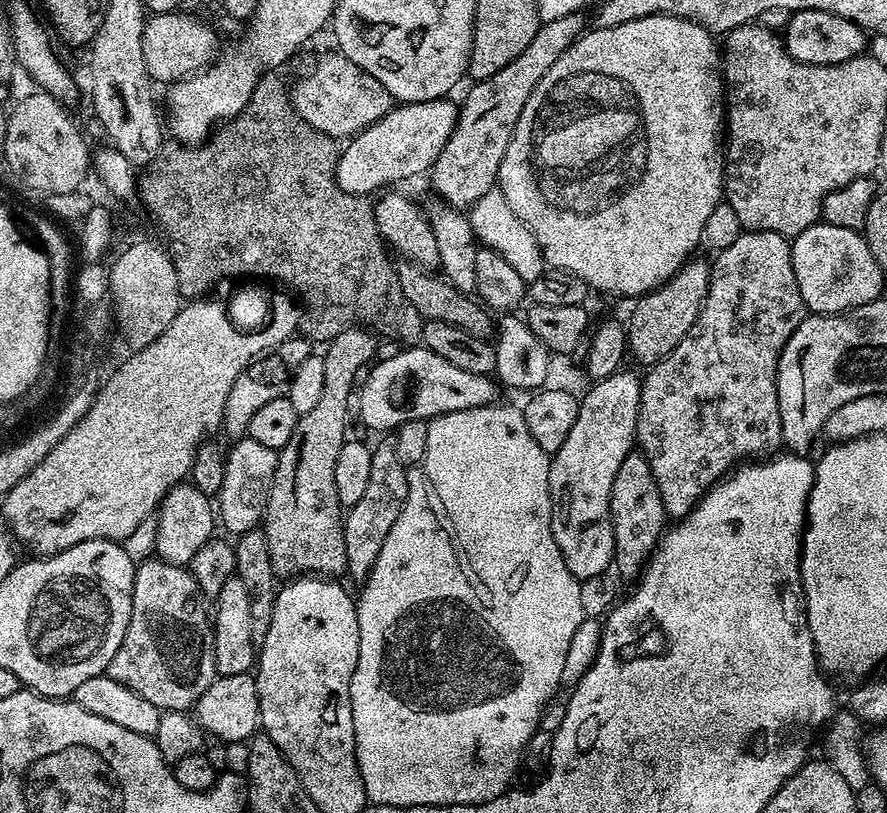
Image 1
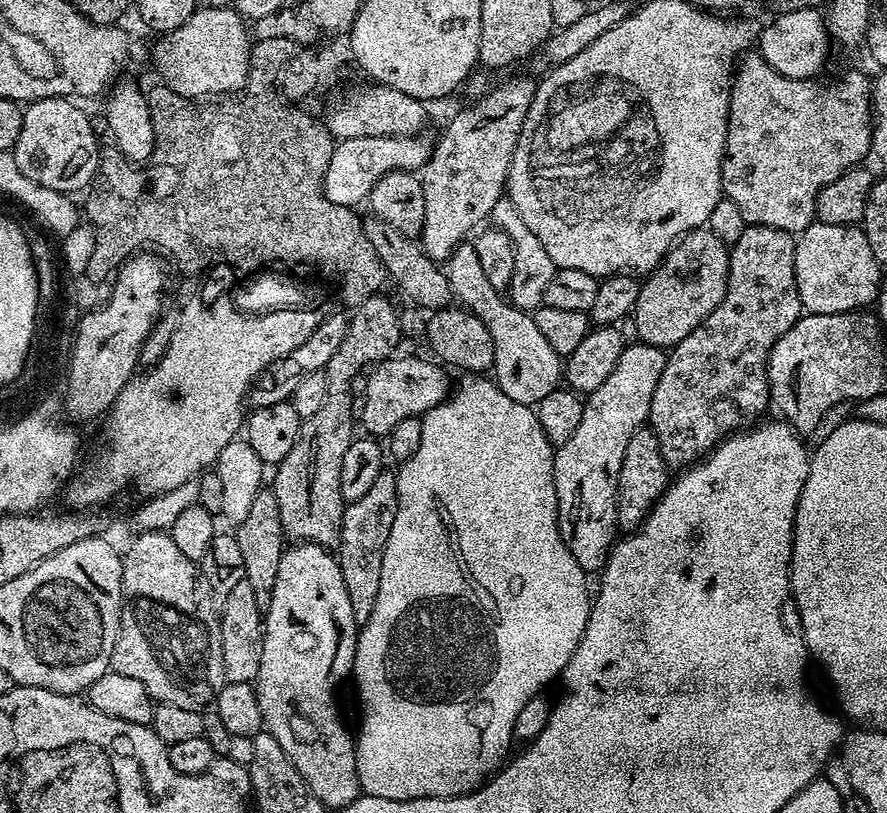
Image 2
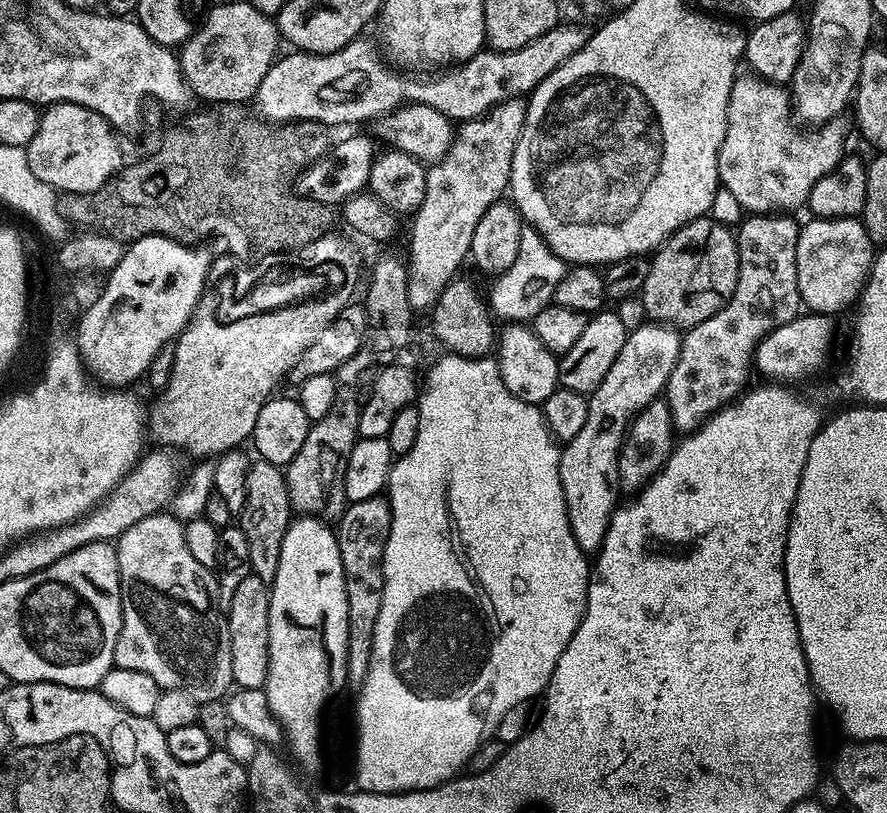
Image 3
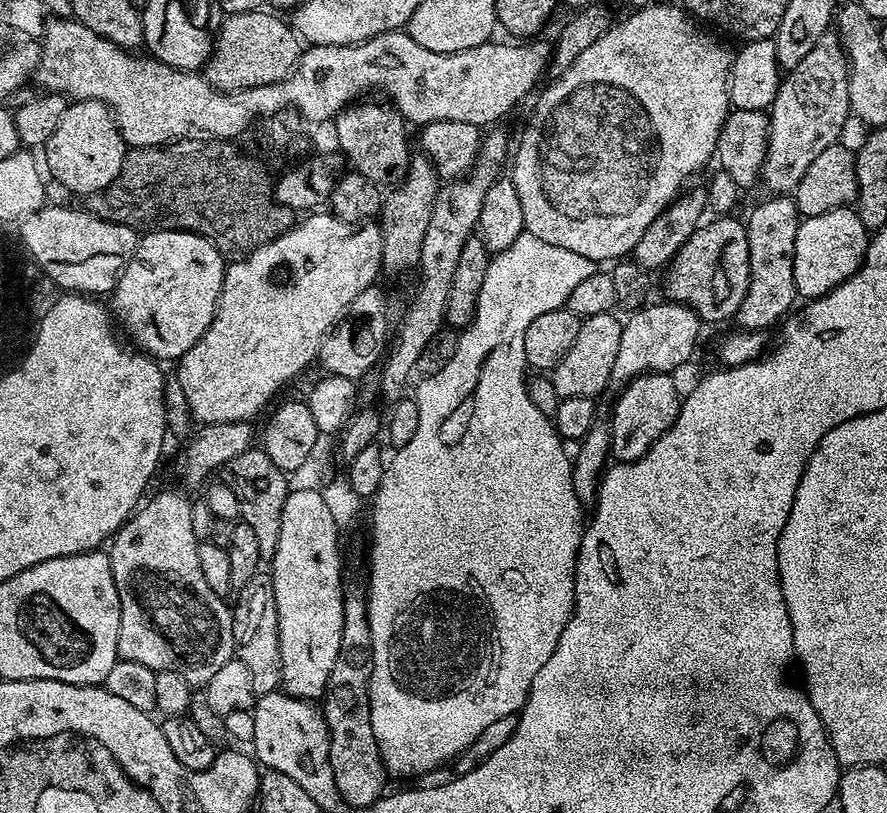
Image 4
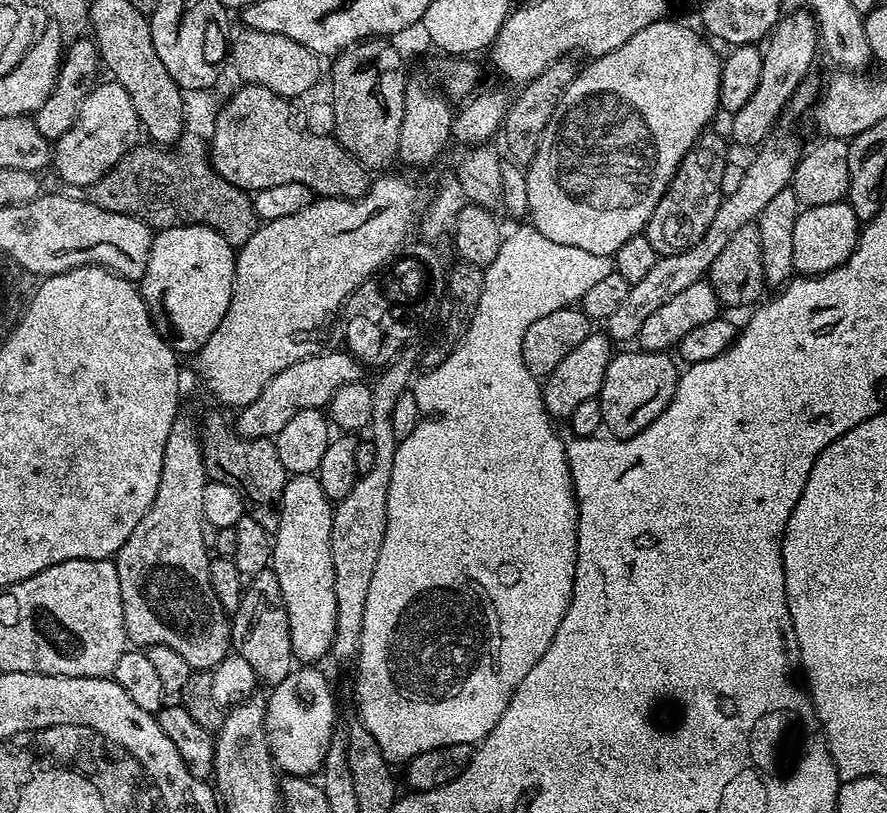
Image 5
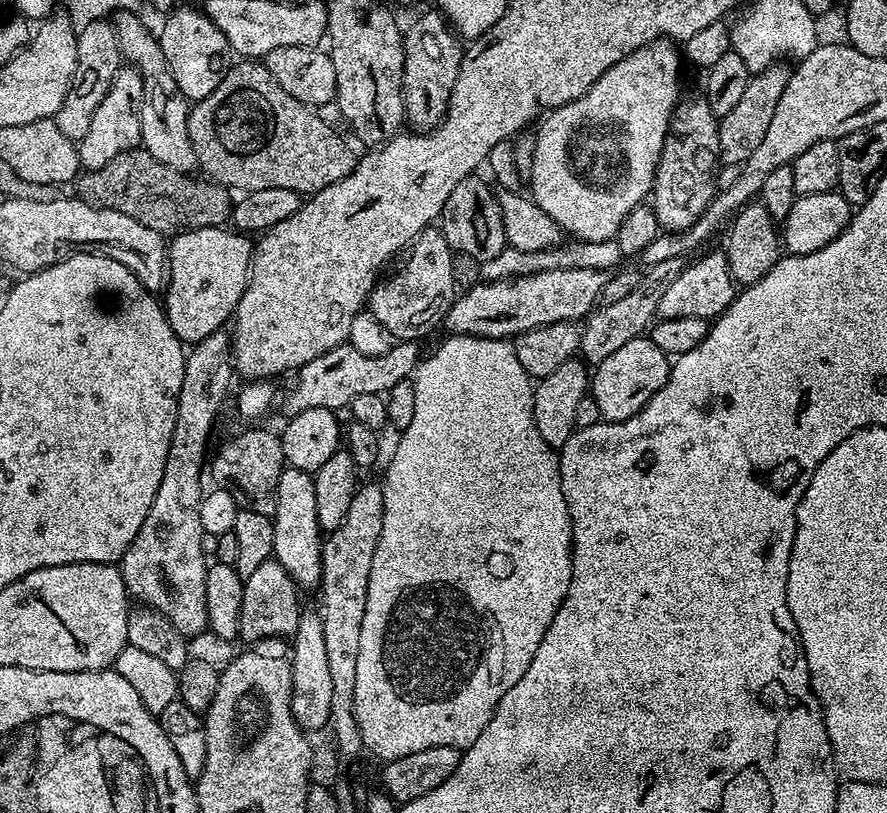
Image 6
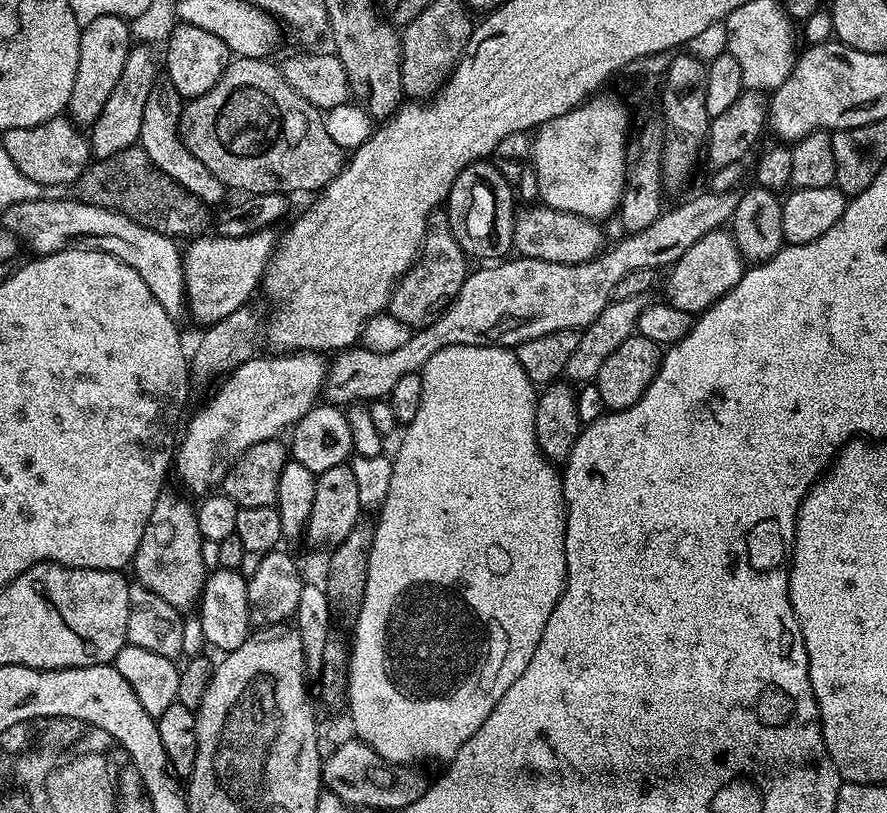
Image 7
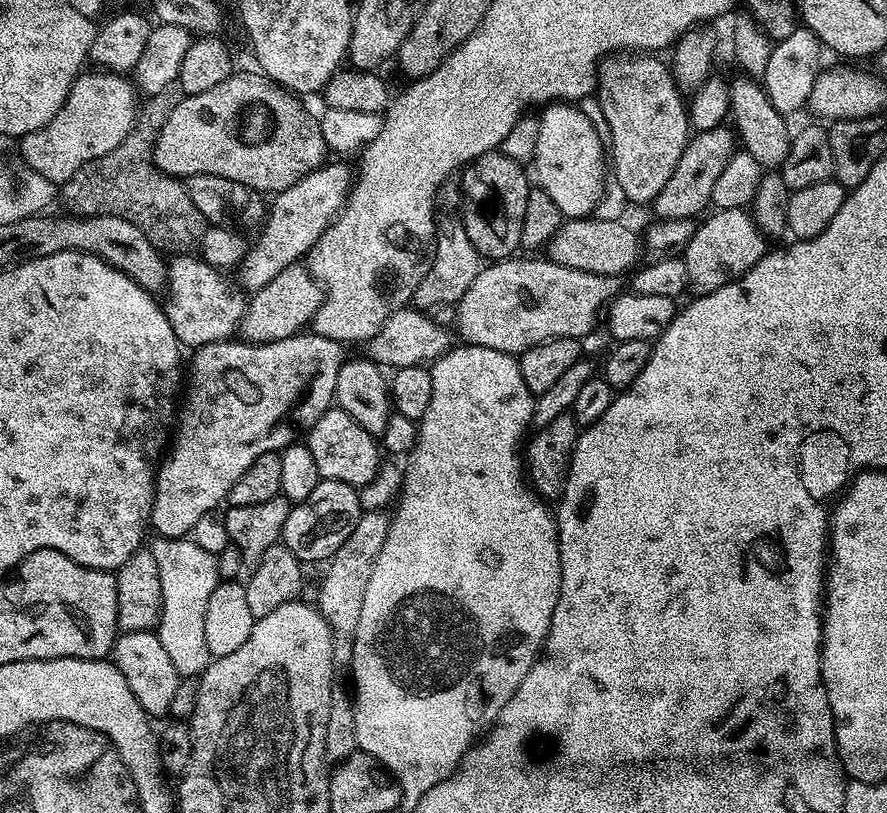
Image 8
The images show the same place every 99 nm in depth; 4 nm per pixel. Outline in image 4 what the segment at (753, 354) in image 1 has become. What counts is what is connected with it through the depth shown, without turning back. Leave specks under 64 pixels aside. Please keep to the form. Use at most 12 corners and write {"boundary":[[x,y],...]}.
{"boundary":[[791,195],[746,216],[750,286],[734,317],[768,330],[793,311]]}

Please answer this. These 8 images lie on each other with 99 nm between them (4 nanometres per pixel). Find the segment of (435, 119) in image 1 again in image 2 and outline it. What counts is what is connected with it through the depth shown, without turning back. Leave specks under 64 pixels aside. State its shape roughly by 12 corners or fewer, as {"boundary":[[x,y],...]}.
{"boundary":[[424,134],[339,141],[324,199],[360,206],[380,178],[432,157]]}

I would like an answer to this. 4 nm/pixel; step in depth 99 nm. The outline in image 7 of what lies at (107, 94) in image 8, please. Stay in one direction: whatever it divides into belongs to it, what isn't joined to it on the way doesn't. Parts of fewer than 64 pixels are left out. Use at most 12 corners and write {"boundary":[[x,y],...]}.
{"boundary":[[67,115],[6,130],[2,146],[38,186],[75,185],[90,140]]}

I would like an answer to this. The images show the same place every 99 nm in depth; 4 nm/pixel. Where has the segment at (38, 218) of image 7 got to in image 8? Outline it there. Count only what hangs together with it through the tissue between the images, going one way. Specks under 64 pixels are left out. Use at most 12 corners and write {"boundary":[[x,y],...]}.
{"boundary":[[199,255],[167,261],[162,300],[185,349],[227,341],[245,297]]}

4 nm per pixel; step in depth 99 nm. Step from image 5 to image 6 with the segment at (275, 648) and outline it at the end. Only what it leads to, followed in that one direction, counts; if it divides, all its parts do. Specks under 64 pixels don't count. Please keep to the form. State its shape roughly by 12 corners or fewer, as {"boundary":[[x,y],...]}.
{"boundary":[[274,558],[244,577],[239,639],[295,637],[298,585]]}

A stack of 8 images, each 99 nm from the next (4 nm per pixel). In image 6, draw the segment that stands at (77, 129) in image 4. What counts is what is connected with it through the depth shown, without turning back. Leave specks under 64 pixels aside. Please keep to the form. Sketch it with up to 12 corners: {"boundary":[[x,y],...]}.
{"boundary":[[122,66],[98,102],[80,166],[141,147],[142,78]]}

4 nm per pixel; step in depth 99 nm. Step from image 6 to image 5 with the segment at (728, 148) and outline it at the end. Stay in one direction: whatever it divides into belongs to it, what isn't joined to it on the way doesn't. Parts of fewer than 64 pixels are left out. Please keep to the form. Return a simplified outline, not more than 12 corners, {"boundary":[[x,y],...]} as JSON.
{"boundary":[[788,10],[762,51],[750,102],[731,113],[732,140],[755,149],[809,77],[816,17]]}

